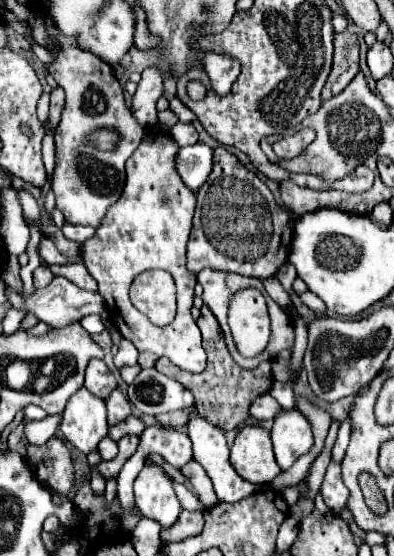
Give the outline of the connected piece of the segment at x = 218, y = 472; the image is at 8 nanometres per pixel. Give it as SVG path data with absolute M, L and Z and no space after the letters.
M194 413L194 421L192 425L188 425L188 437L194 445L194 459L204 467L204 471L208 473L208 477L212 479L214 483L214 491L218 495L220 501L228 501L228 503L234 503L234 501L240 501L252 493L256 493L260 487L242 479L234 467L230 465L230 449L226 445L226 439L224 439L224 431L206 423L198 413Z

